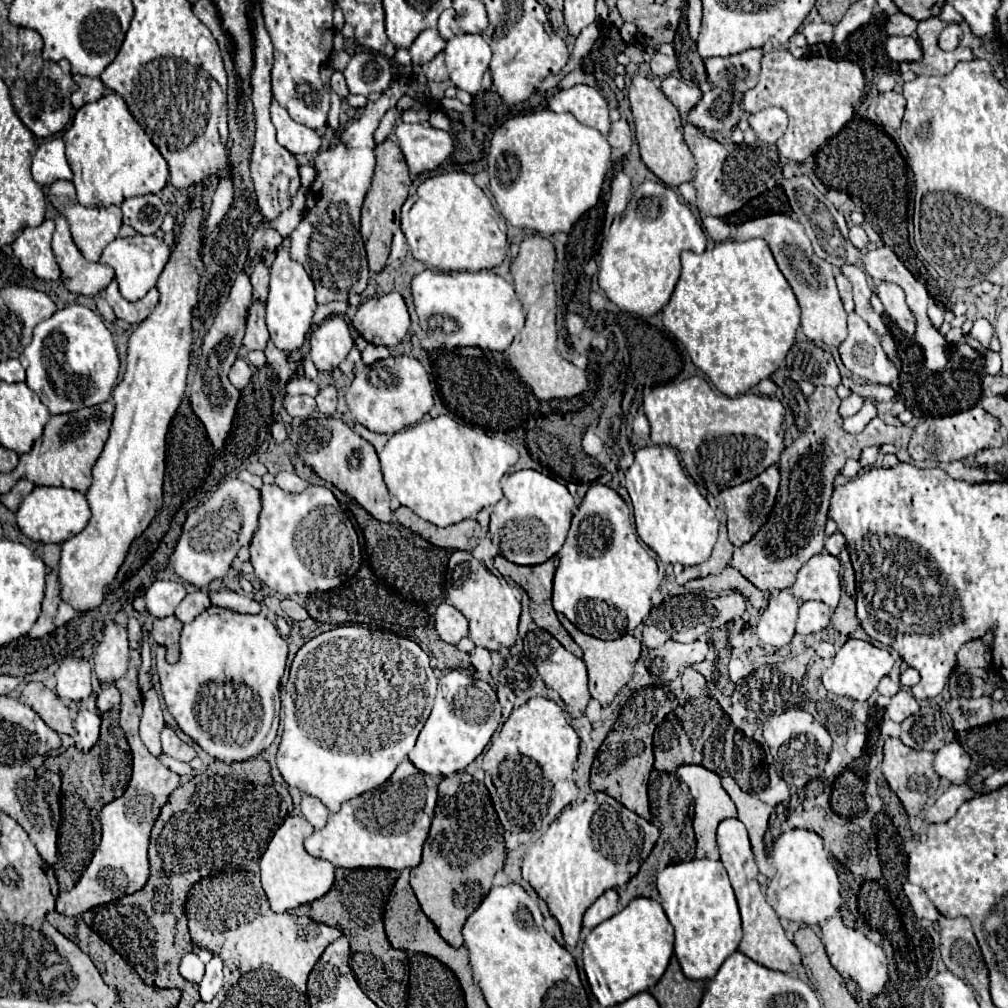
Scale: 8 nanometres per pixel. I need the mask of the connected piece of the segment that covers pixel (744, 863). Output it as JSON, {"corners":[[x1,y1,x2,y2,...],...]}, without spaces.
{"corners":[[738,819,722,821,718,827,718,849,720,849,720,859,728,871,730,881,732,881,732,887,734,887,734,893,738,899,738,907,740,907,740,915,742,915,744,937,742,937,738,951,742,951,752,961,756,961,756,963,760,963,772,971,782,971,782,973,794,975,796,965,800,965,800,953,794,947,794,943,786,939,778,915,766,903,766,895,762,893,760,883,756,879,758,867,754,863,754,853,752,853,744,823,740,823]]}

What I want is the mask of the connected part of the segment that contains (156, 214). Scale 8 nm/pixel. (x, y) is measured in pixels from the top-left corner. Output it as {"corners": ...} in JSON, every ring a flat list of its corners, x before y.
{"corners":[[156,195,130,197,122,203,124,223,134,227,140,235,152,235,160,229,162,219,166,215,166,207]]}

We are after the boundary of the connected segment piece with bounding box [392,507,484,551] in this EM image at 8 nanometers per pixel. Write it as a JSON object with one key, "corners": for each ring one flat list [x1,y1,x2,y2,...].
{"corners":[[398,507,392,517,412,529,414,533,418,533,420,537,424,537,426,541,430,541,436,547,442,549,462,549,462,551,474,551,478,541,484,537,482,527,478,525,478,521,460,521,456,525,448,525,448,527,436,527,424,519,420,519,418,515,414,515,408,507]]}

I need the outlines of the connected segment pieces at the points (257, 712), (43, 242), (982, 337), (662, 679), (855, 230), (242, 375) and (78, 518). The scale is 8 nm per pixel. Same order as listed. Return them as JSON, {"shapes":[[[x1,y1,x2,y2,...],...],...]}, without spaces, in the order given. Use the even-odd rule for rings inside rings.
{"shapes":[[[214,605,184,625,180,659,174,665,166,661,164,645,156,649,158,677,170,715,210,757,226,765,252,759,272,745,286,657,286,641,264,615,242,615]],[[46,219,38,227,28,227,22,231,22,235,12,243,14,255,20,259,22,267,32,271,40,279,58,281,60,279,60,267,52,255,50,241,55,231,55,223,52,219]],[[976,319,970,335,972,335,974,339,978,339,984,349,988,349,988,343,990,343,990,339,992,339,992,335,994,335,994,327,992,327,992,323,990,323,988,319]],[[666,641,662,647,652,649,648,657,644,659,644,665,658,685,666,685,672,679,676,679,686,667,704,661,708,655,708,643,706,641,694,641,694,643,678,643,678,641]],[[852,225,850,227,850,241,852,241,852,245,856,247,856,249,860,249,860,251,864,251,866,247,868,247,868,237,866,237,866,233,858,227,858,225]],[[238,357,238,359,236,359,236,363,232,365,230,373,228,373,230,383,232,383,236,389,244,389,244,387,248,385,250,377,252,377,252,369,250,369,250,365,248,365,244,359,240,359,240,357]],[[34,487,34,491,24,497,20,509,16,511,16,523,20,531,34,541,42,543,64,543,68,537,80,533,90,519,90,507,84,493,64,487]]]}

